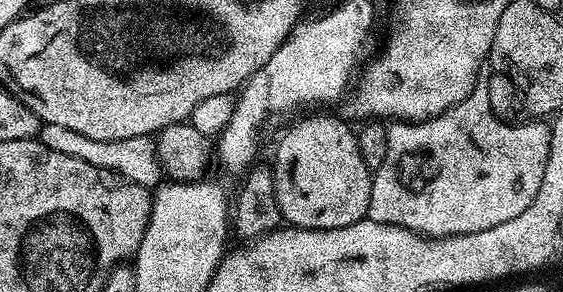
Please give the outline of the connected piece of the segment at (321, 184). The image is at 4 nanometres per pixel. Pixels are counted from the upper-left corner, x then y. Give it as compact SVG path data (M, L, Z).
M309 114L290 123L284 129L285 137L277 144L271 171L275 198L281 211L282 221L295 228L342 228L366 219L373 185L373 172L363 162L357 145L357 132L349 129L337 116Z

